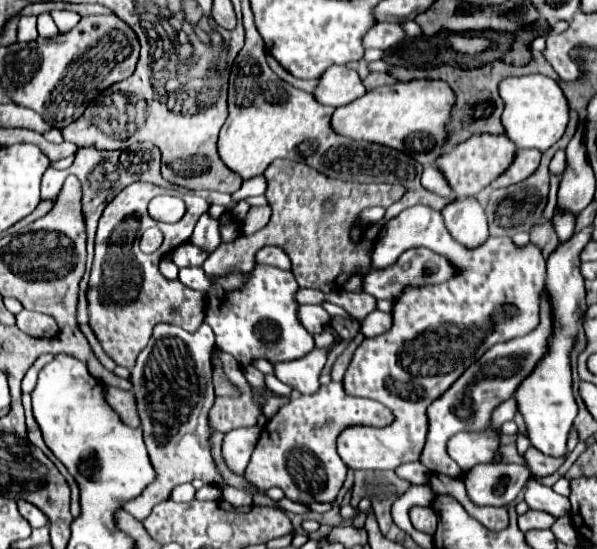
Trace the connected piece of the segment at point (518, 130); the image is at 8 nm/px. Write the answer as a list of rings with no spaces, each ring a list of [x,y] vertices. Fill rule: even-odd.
[[[543,74],[505,78],[499,84],[499,94],[505,102],[505,112],[501,118],[505,134],[519,148],[535,148],[539,152],[545,152],[557,140],[561,140],[569,122],[569,102],[553,78],[547,78]]]

